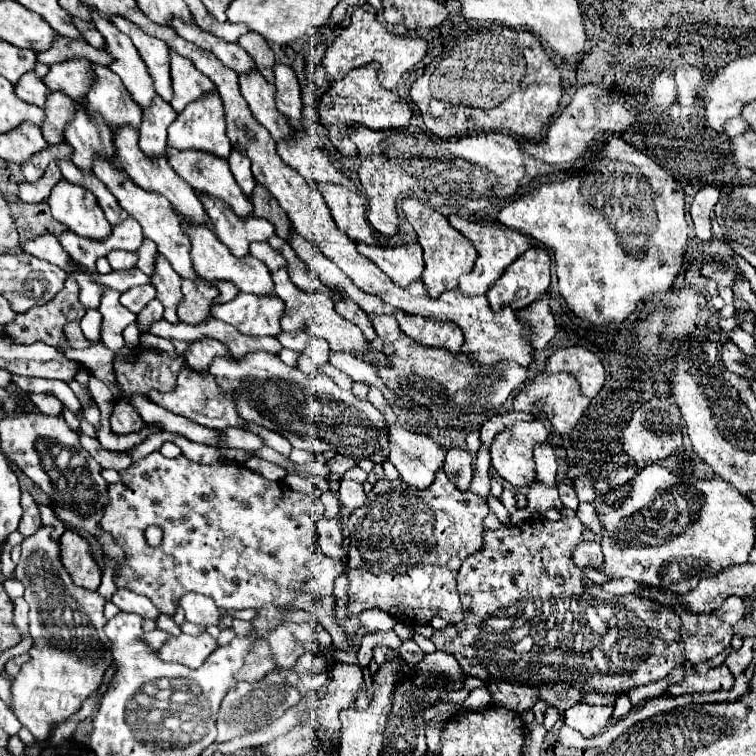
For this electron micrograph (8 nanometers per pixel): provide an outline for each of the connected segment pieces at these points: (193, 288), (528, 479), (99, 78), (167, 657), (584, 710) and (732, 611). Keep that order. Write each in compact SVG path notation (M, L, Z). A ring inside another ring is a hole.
M181 279L181 293L183 301L177 307L177 315L183 323L191 325L197 325L207 319L211 303L219 295L217 287L205 281L191 281L191 279Z
M541 419L535 421L519 421L513 427L499 433L491 445L491 466L492 468L515 489L527 489L537 481L535 461L533 461L533 447L537 443L547 443L547 429Z
M93 65L95 81L87 93L87 107L103 115L111 129L123 123L131 123L135 129L141 123L141 107L131 99L121 79L103 65Z
M181 633L179 637L167 637L157 655L163 661L181 663L191 669L197 669L215 651L215 647L215 639L209 633L203 633L199 637Z
M575 705L563 713L565 725L579 731L583 737L599 735L611 721L613 707L593 707L593 705Z
M729 597L729 599L723 599L723 603L713 611L719 619L723 619L725 623L729 625L737 625L745 613L743 609L743 601L739 597Z

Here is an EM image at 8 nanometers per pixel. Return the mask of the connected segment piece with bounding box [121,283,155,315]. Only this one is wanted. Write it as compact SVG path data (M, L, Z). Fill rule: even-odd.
M141 285L141 287L133 287L133 291L127 291L125 295L121 295L121 305L125 305L129 311L133 311L135 315L153 299L153 287Z

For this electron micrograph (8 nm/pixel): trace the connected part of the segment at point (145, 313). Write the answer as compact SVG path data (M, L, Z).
M153 299L141 313L139 313L139 319L137 319L137 329L139 333L149 333L147 327L151 327L155 321L159 321L163 317L163 307Z

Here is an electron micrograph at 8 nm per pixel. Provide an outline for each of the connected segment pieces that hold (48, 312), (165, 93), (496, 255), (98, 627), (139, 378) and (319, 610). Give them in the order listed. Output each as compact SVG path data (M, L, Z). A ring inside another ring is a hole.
M69 275L63 289L45 305L45 307L33 307L33 311L27 311L27 313L21 313L17 315L11 323L5 323L1 325L3 333L13 339L15 343L23 343L23 345L29 345L29 343L35 343L35 341L43 341L43 343L49 343L53 347L71 347L65 333L63 333L63 327L69 323L69 321L79 321L83 315L85 315L85 307L81 305L79 301L79 285L77 281Z
M113 15L111 23L121 33L125 33L133 41L133 45L137 47L137 51L139 51L141 59L145 61L147 71L153 79L155 93L159 97L163 97L165 101L171 101L173 89L171 89L171 75L169 75L169 47L167 47L167 43L143 33L135 23L131 23L125 17Z
M451 215L451 217L449 217L449 223L451 223L459 233L463 233L463 235L475 245L475 249L477 249L477 253L479 253L473 271L471 271L469 275L463 275L463 277L459 279L459 291L461 291L463 295L485 295L487 289L503 275L505 267L509 267L519 255L523 255L527 249L533 247L533 241L531 241L527 235L523 235L523 233L519 233L519 231L513 231L513 229L505 229L505 227L503 227L503 229L485 227L485 225L479 225L479 223L471 223L471 221L467 221L467 219L461 219L461 217L457 217L457 215Z
M41 527L37 535L31 535L21 543L21 561L17 565L17 579L25 585L25 601L29 603L29 631L33 641L33 647L29 651L31 661L25 663L19 671L19 675L11 683L11 709L15 717L21 721L25 729L35 737L37 743L43 743L49 739L49 733L65 723L71 715L75 715L83 701L101 687L105 671L113 665L111 647L107 643L107 635L103 627L107 625L107 619L103 617L103 605L105 599L97 591L85 591L77 587L69 575L65 575L65 569L61 567L59 559L59 543L51 541L51 527Z
M139 349L139 359L135 363L115 359L117 383L127 397L131 397L133 393L147 395L151 389L173 391L181 367L185 367L181 357L171 359L167 353L153 349Z
M153 451L149 453L147 457L135 461L131 467L127 469L121 469L119 471L121 475L121 481L119 483L111 483L107 487L107 495L109 495L109 503L103 507L103 517L99 521L99 527L107 533L111 533L113 541L123 549L125 553L125 561L117 567L117 577L115 577L115 585L117 589L129 589L133 593L139 593L139 595L145 595L147 599L153 601L153 605L163 613L163 615L169 615L173 617L177 607L177 601L181 599L181 595L189 593L189 591L195 591L195 593L201 593L201 595L209 595L219 609L225 609L225 611L237 611L237 609L247 609L247 607L261 607L265 603L277 603L277 605L293 605L293 607L299 607L299 609L305 609L309 613L313 613L317 617L317 621L321 625L327 627L327 631L331 633L333 637L333 645L337 649L347 649L349 643L347 643L347 635L343 633L339 621L333 619L333 595L331 591L317 591L317 569L321 571L319 563L325 563L325 555L321 553L319 545L317 545L317 521L319 521L319 513L323 513L323 503L313 497L313 495L307 495L307 493L297 493L293 489L289 489L287 485L281 487L281 483L277 481L269 481L265 479L263 475L247 469L245 465L239 465L239 463L225 463L225 461L217 461L217 463L211 463L211 465L203 465L203 463L195 463L195 461L189 461L187 457L179 455L175 459L167 459L163 457L159 451ZM149 525L157 525L163 529L163 541L157 545L157 547L149 547L147 545L147 539L145 539L145 529Z

